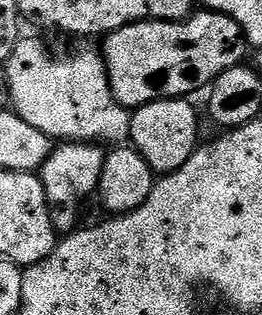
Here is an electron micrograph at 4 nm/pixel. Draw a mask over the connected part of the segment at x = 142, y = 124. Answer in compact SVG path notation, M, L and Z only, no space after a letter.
M162 98L138 107L130 115L130 145L156 175L177 172L177 168L181 168L181 164L185 164L201 145L199 114L191 102L194 101L187 98Z

